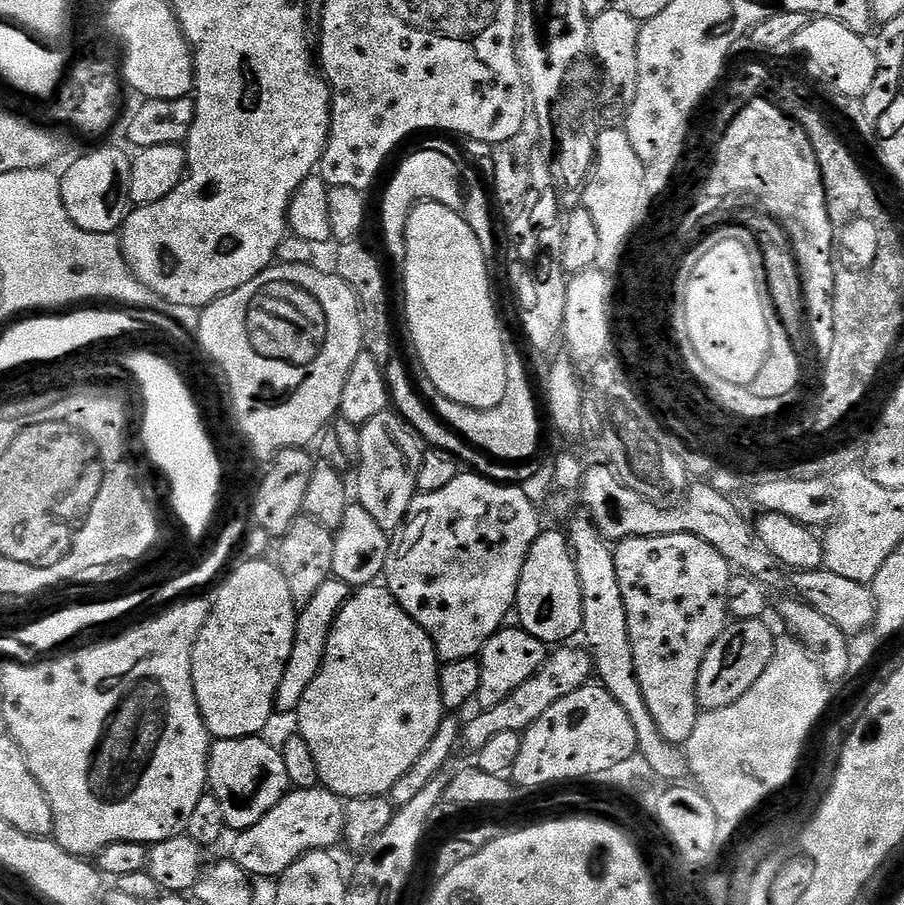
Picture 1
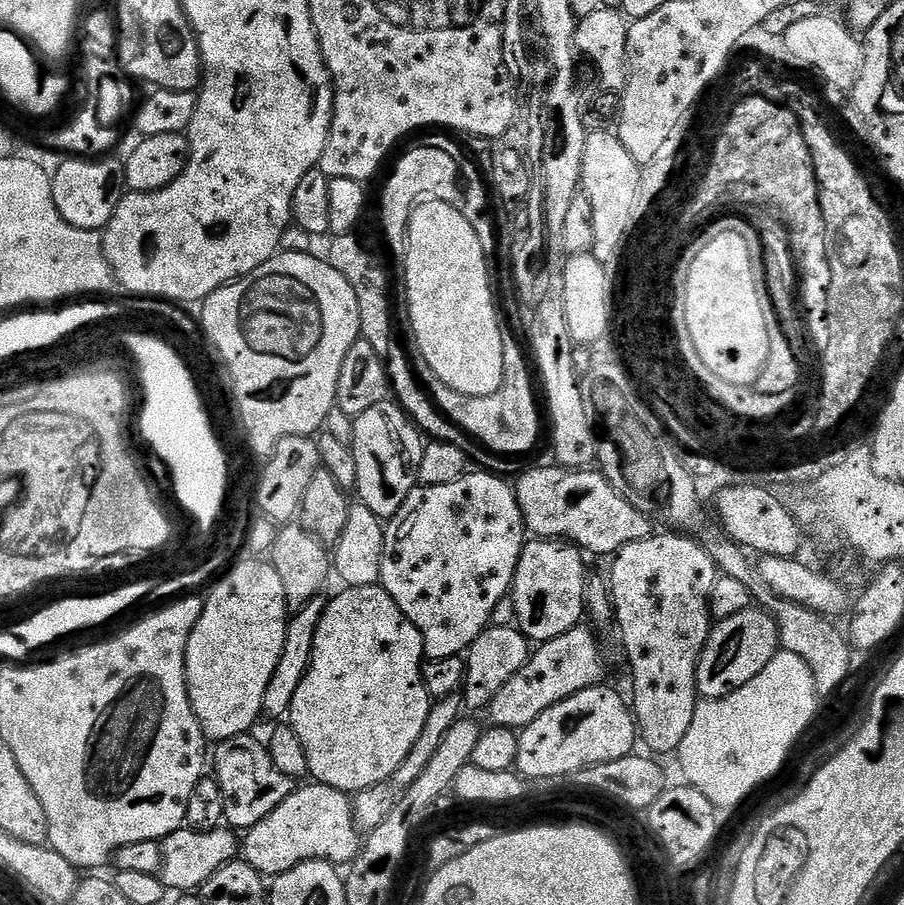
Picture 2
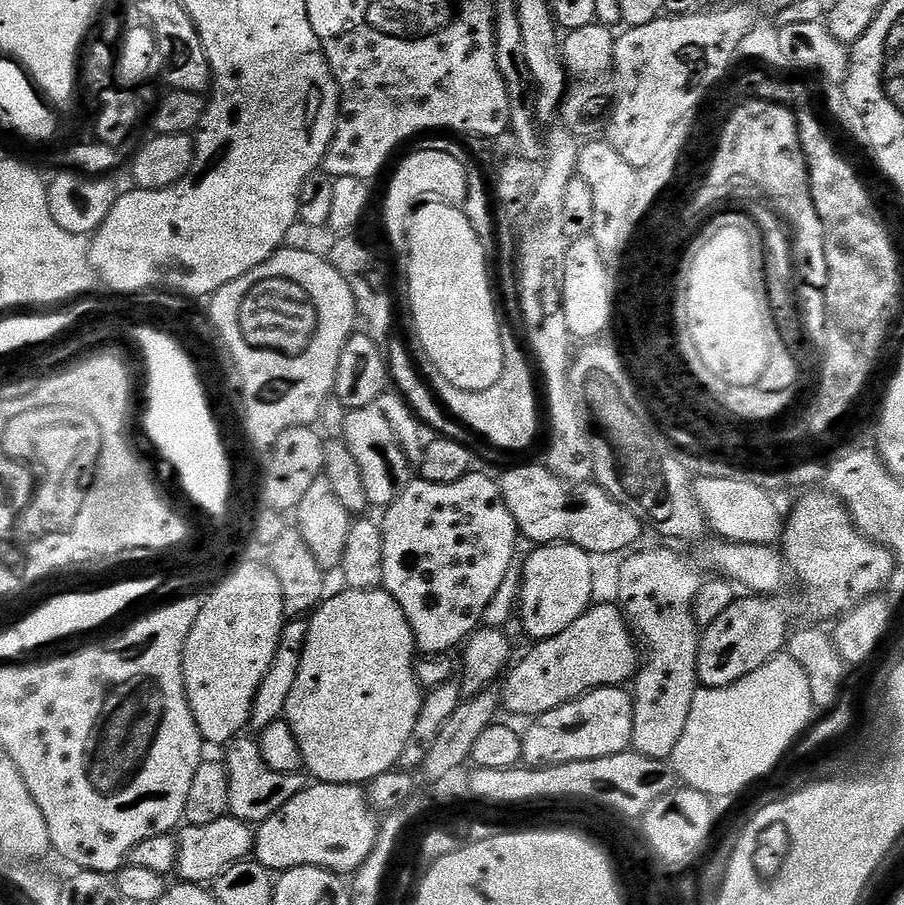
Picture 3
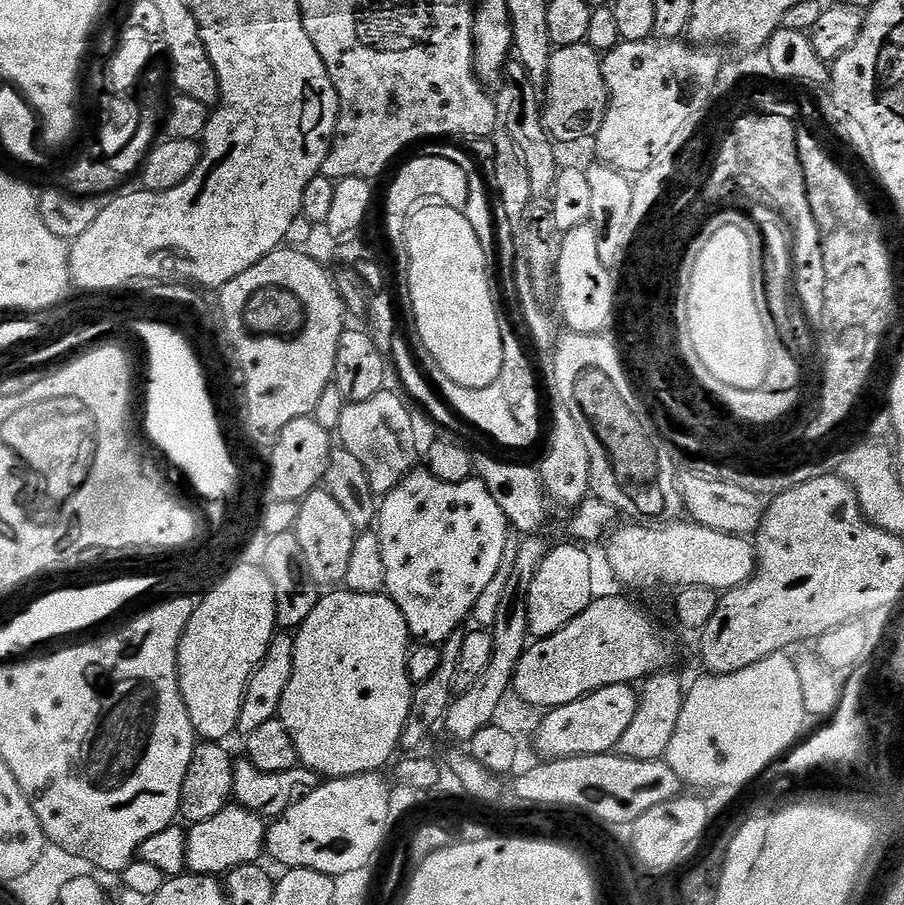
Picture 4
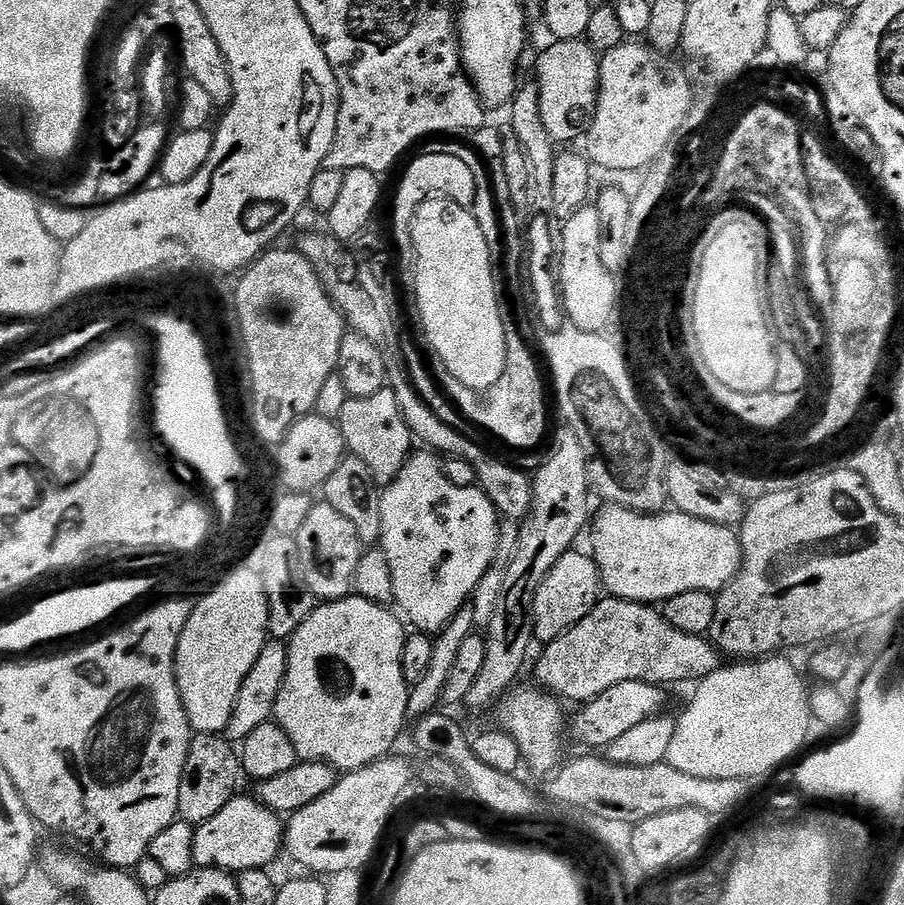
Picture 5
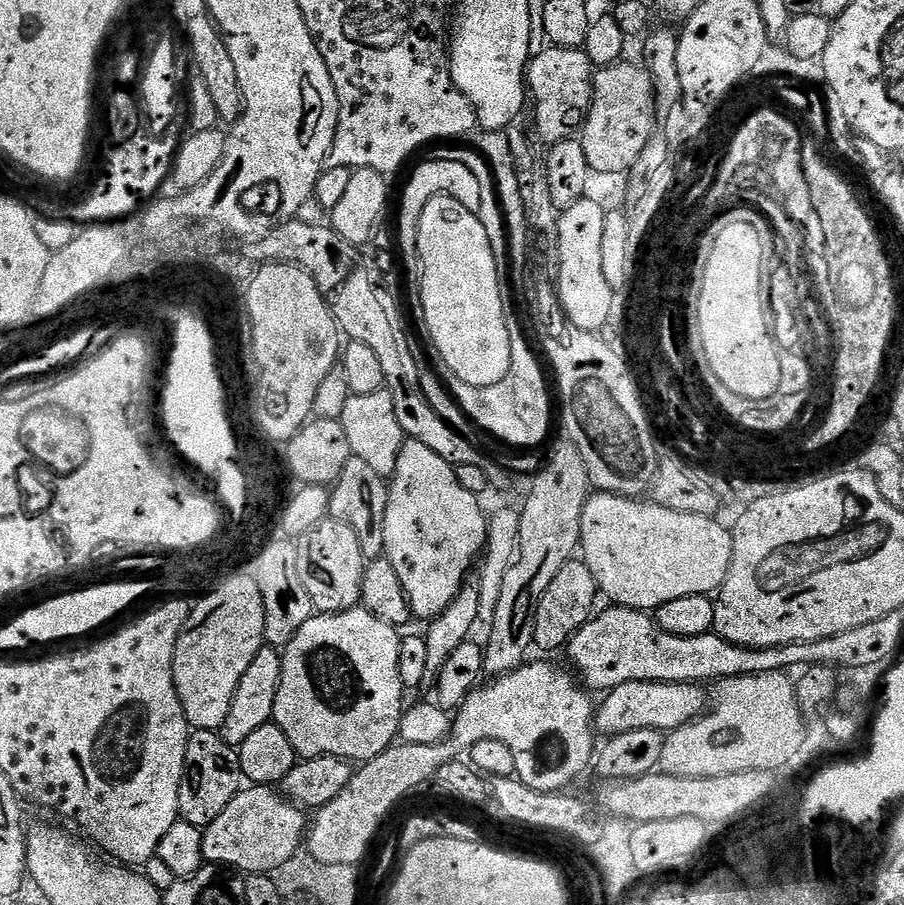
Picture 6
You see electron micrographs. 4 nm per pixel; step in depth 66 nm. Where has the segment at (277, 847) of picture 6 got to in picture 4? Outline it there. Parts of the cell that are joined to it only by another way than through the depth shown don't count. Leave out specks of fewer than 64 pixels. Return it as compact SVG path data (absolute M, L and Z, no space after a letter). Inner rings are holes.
M239 806L223 808L214 818L198 822L187 829L187 871L197 876L226 874L243 864L255 864L266 852L266 824L255 812L247 812Z

